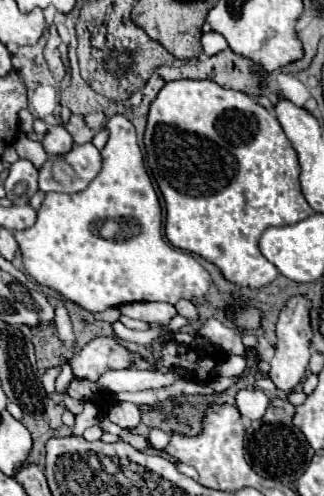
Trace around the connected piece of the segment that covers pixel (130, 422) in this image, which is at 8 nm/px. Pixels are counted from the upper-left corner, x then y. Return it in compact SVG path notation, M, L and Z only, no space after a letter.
M111 403L107 407L107 419L123 429L135 429L141 423L141 413L135 403Z

